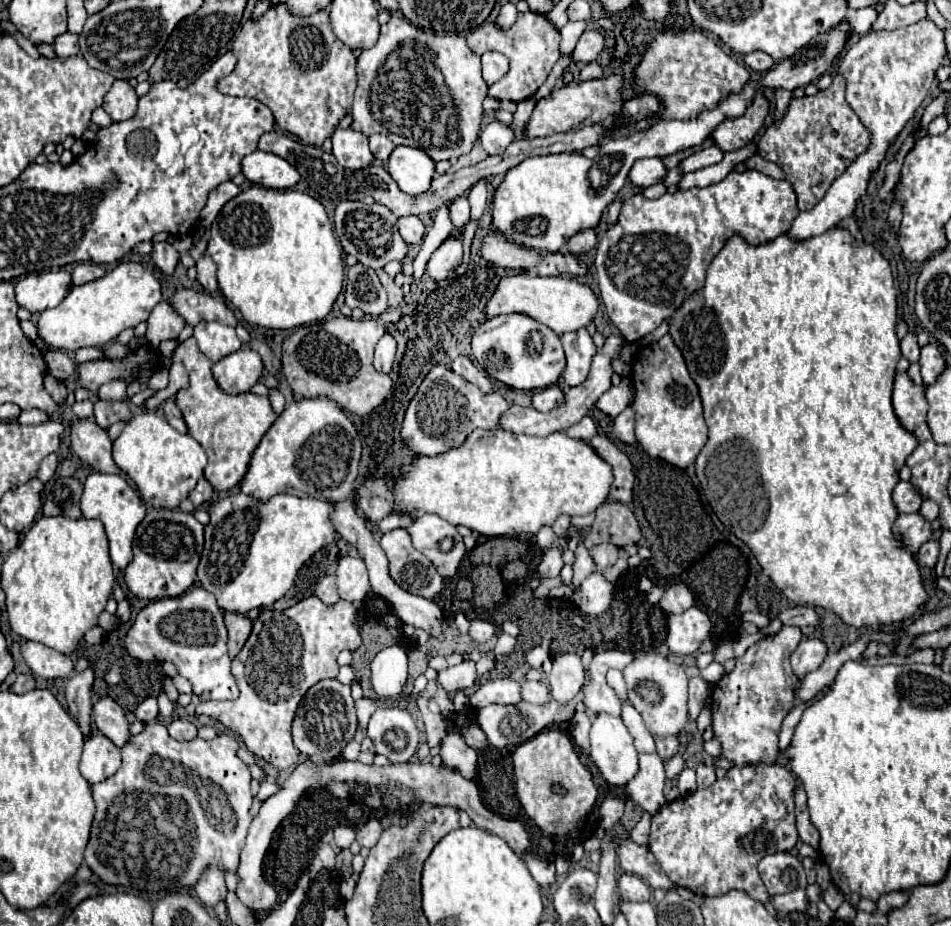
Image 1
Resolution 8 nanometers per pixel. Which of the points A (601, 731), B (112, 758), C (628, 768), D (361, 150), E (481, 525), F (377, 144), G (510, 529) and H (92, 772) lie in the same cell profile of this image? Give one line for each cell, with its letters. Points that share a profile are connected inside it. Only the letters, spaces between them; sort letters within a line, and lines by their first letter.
A C
B H
D
E G
F

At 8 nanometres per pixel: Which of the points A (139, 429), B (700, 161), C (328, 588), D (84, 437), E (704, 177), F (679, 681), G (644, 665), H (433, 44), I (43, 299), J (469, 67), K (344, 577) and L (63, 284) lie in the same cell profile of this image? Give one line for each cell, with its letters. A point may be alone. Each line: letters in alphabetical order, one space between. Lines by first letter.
A
B
C
D
E
F G
H J
I L
K

